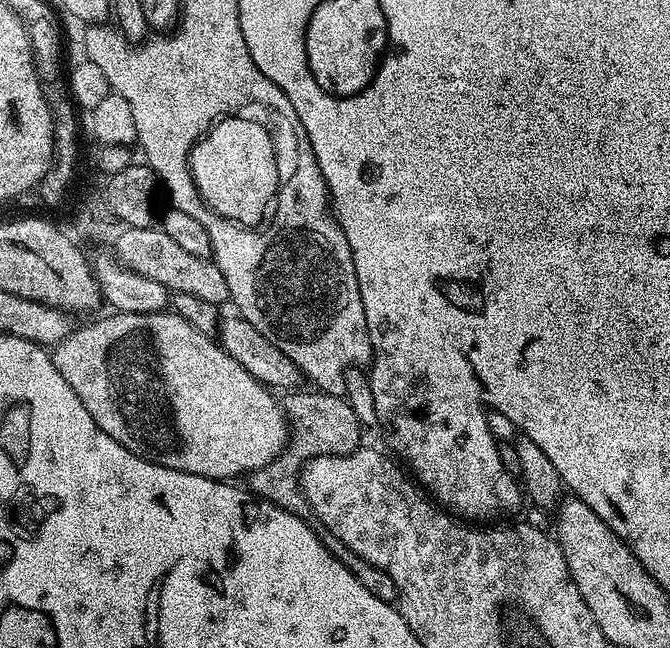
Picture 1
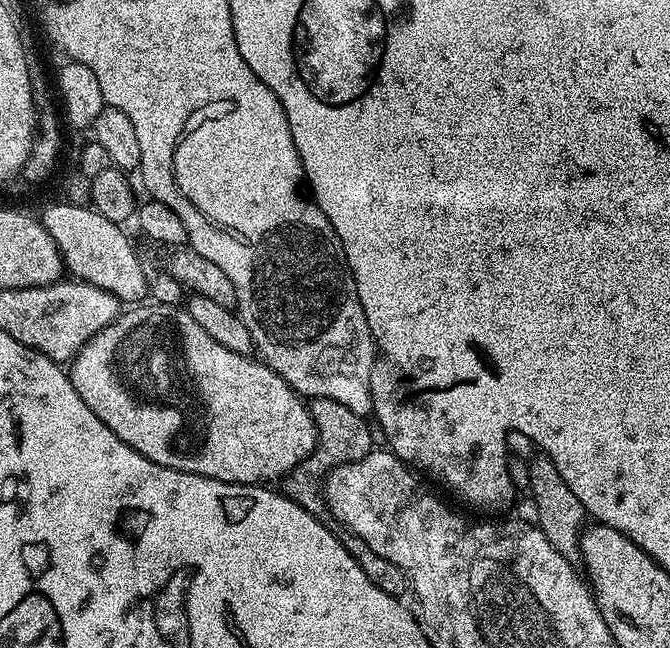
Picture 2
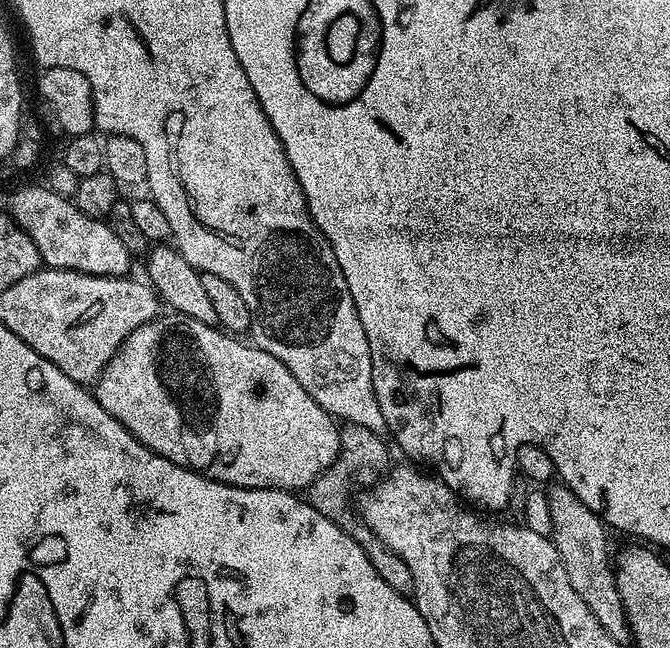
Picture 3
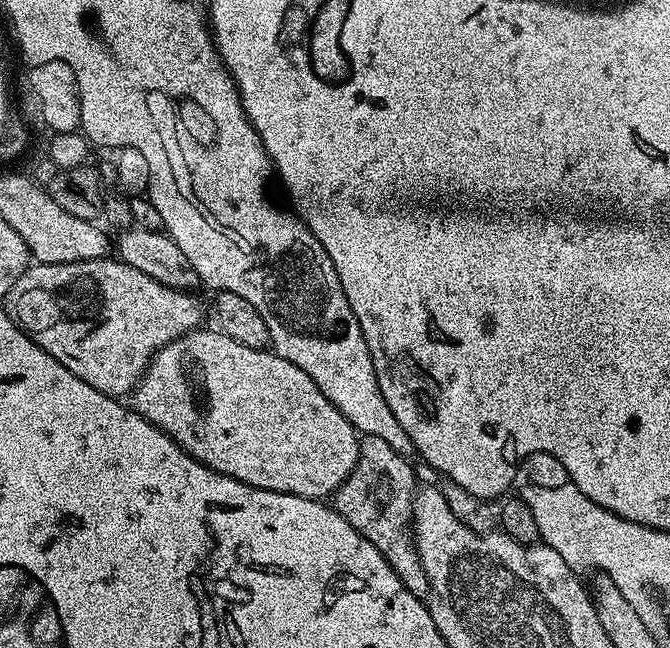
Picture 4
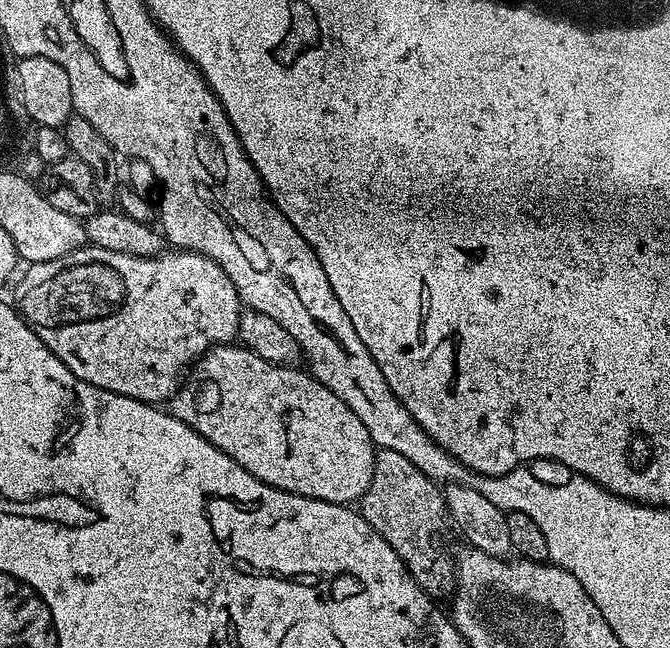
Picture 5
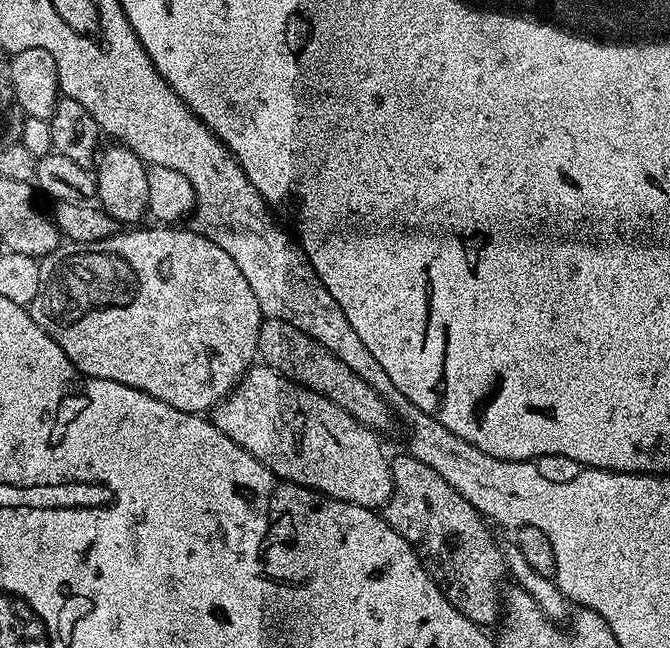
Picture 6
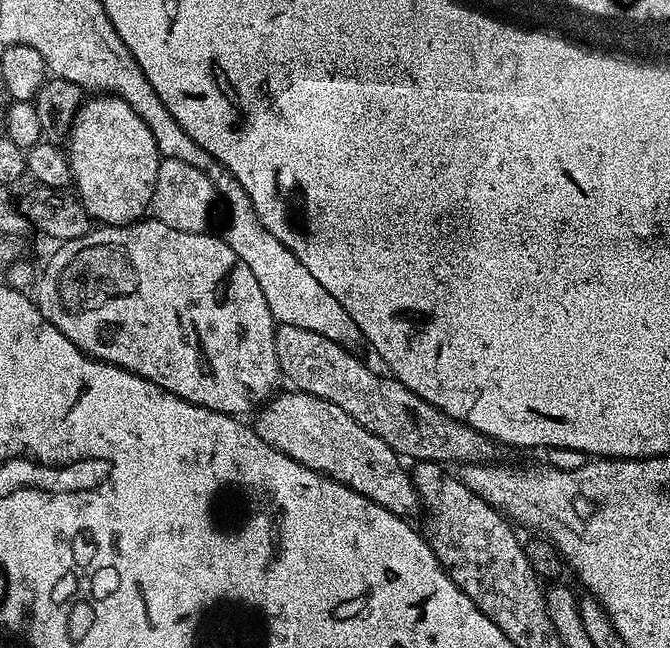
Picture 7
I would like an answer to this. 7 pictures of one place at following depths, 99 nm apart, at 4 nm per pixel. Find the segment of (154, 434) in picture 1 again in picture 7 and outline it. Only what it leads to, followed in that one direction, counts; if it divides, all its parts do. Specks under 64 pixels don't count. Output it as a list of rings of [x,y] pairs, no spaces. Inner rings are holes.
[[[297,390],[289,391],[284,393],[281,391],[279,394],[273,395],[255,413],[257,416],[256,420],[254,419],[254,427],[263,440],[270,442],[270,446],[274,446],[282,454],[294,458],[294,462],[344,484],[350,490],[370,498],[370,502],[382,506],[394,514],[412,518],[416,511],[418,513],[421,511],[420,495],[416,493],[416,487],[412,485],[409,469],[400,465],[402,463],[401,457],[396,454],[394,449],[381,438],[360,426],[350,414],[346,414],[344,409],[334,405],[333,402],[324,401],[309,393]]]

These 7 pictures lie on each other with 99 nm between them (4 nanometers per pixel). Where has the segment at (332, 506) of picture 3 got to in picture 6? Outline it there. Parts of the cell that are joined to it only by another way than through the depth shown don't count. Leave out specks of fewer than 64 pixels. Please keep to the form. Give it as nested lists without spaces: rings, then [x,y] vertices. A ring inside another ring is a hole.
[[[403,454],[391,461],[392,470],[392,493],[387,504],[382,509],[382,515],[386,523],[394,529],[416,551],[420,559],[420,565],[430,574],[430,578],[440,587],[442,594],[466,618],[470,618],[475,624],[481,626],[495,625],[502,616],[502,588],[500,583],[506,580],[504,563],[504,549],[492,537],[492,532],[487,528],[485,517],[481,516],[446,478],[438,474],[426,462],[418,462],[410,454]]]

